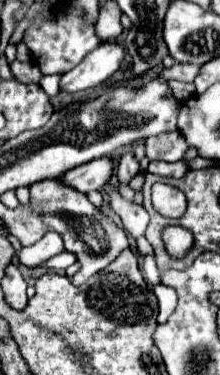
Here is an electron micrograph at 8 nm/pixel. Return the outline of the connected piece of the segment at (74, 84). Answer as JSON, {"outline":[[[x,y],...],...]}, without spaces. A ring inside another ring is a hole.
{"outline":[[[103,41],[89,57],[85,57],[85,61],[81,61],[81,65],[61,75],[59,91],[73,95],[77,91],[101,85],[107,77],[111,77],[119,69],[123,57],[125,57],[123,45]]]}

